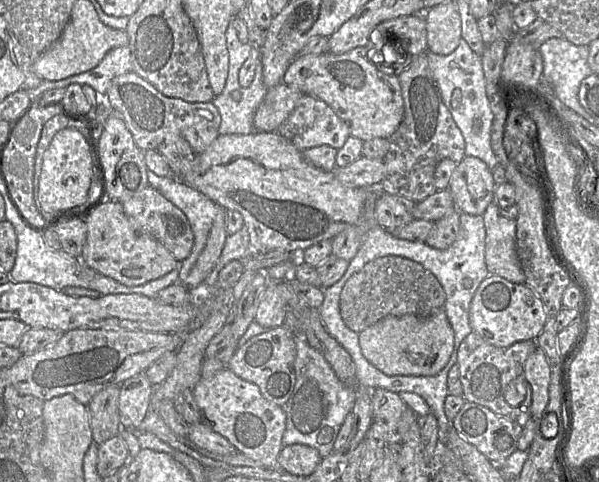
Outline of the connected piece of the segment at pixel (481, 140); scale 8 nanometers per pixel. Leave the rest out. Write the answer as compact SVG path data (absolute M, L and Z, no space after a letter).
M461 38L458 47L451 54L443 56L427 52L426 57L440 89L442 100L464 138L465 156L479 158L492 170L498 163L491 147L494 113L492 101L486 92L481 56L474 53L467 42Z

